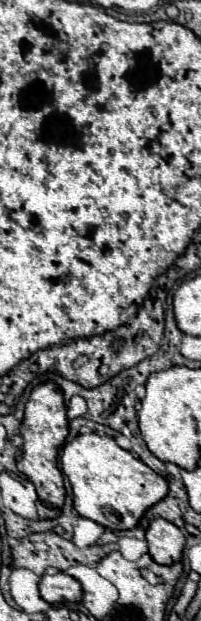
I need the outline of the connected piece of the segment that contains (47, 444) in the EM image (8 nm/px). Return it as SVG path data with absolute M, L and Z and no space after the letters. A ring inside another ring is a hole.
M42 383L32 391L26 403L26 413L24 413L24 421L20 427L20 435L24 443L20 447L18 469L34 483L42 505L60 509L60 505L64 503L66 491L64 491L64 479L56 461L58 461L58 449L60 445L64 445L68 437L68 419L66 419L66 405L64 405L62 389L56 383Z

